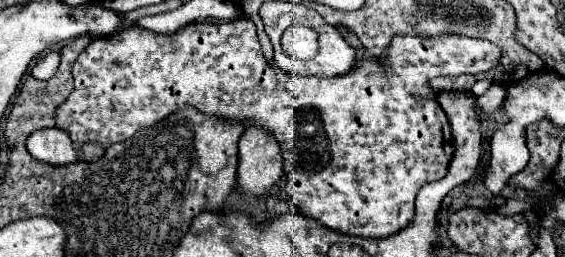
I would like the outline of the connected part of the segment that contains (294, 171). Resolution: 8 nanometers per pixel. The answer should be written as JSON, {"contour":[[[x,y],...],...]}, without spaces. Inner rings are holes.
{"contour":[[[240,17],[236,21],[230,23],[190,23],[184,29],[172,33],[172,35],[162,35],[156,31],[148,31],[144,27],[132,25],[120,33],[114,33],[112,37],[104,37],[98,41],[92,41],[88,45],[88,49],[84,49],[84,53],[80,53],[80,57],[74,63],[74,91],[70,93],[70,97],[58,105],[56,109],[56,127],[62,131],[68,131],[68,135],[72,137],[74,149],[82,149],[86,143],[96,143],[102,149],[108,149],[108,145],[112,143],[120,143],[128,137],[132,137],[136,131],[148,127],[148,125],[156,125],[156,121],[162,121],[164,117],[170,117],[176,109],[182,107],[196,107],[200,113],[210,115],[210,117],[220,117],[220,119],[228,119],[228,121],[236,121],[240,125],[248,127],[266,127],[270,131],[272,137],[276,137],[278,145],[282,147],[282,157],[284,157],[284,175],[288,179],[288,195],[290,195],[290,203],[306,217],[316,219],[318,223],[322,223],[328,229],[334,229],[338,233],[346,233],[346,235],[356,235],[356,237],[364,237],[364,239],[384,239],[390,237],[394,233],[398,233],[400,229],[408,227],[414,221],[414,201],[418,195],[418,189],[434,183],[438,179],[442,179],[446,175],[446,169],[450,165],[452,153],[454,153],[454,143],[452,143],[452,133],[450,133],[450,123],[446,113],[440,109],[438,101],[436,101],[436,93],[428,87],[428,79],[430,77],[438,77],[438,75],[448,75],[448,77],[458,77],[458,75],[476,75],[476,73],[486,73],[492,71],[494,67],[498,67],[500,61],[500,49],[490,43],[490,41],[482,41],[482,39],[470,39],[470,37],[456,37],[456,35],[442,35],[442,37],[428,37],[428,39],[420,39],[420,37],[396,37],[392,41],[392,49],[388,59],[384,59],[384,63],[372,63],[372,61],[364,61],[360,65],[360,69],[350,71],[348,75],[342,77],[334,77],[334,79],[316,79],[316,77],[290,77],[286,73],[282,73],[278,67],[268,67],[264,55],[262,55],[262,47],[256,35],[256,25],[252,23],[252,19],[248,17]],[[326,185],[342,185],[342,189],[326,189]]]}

